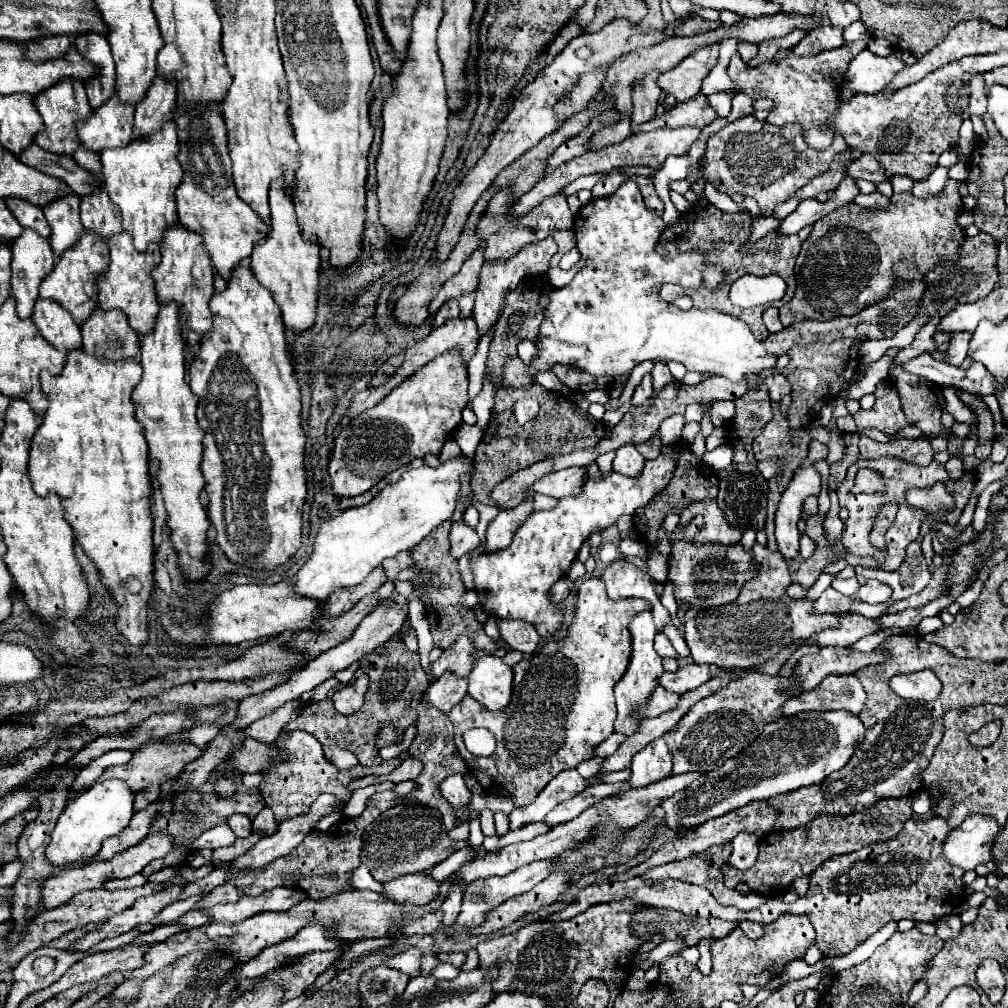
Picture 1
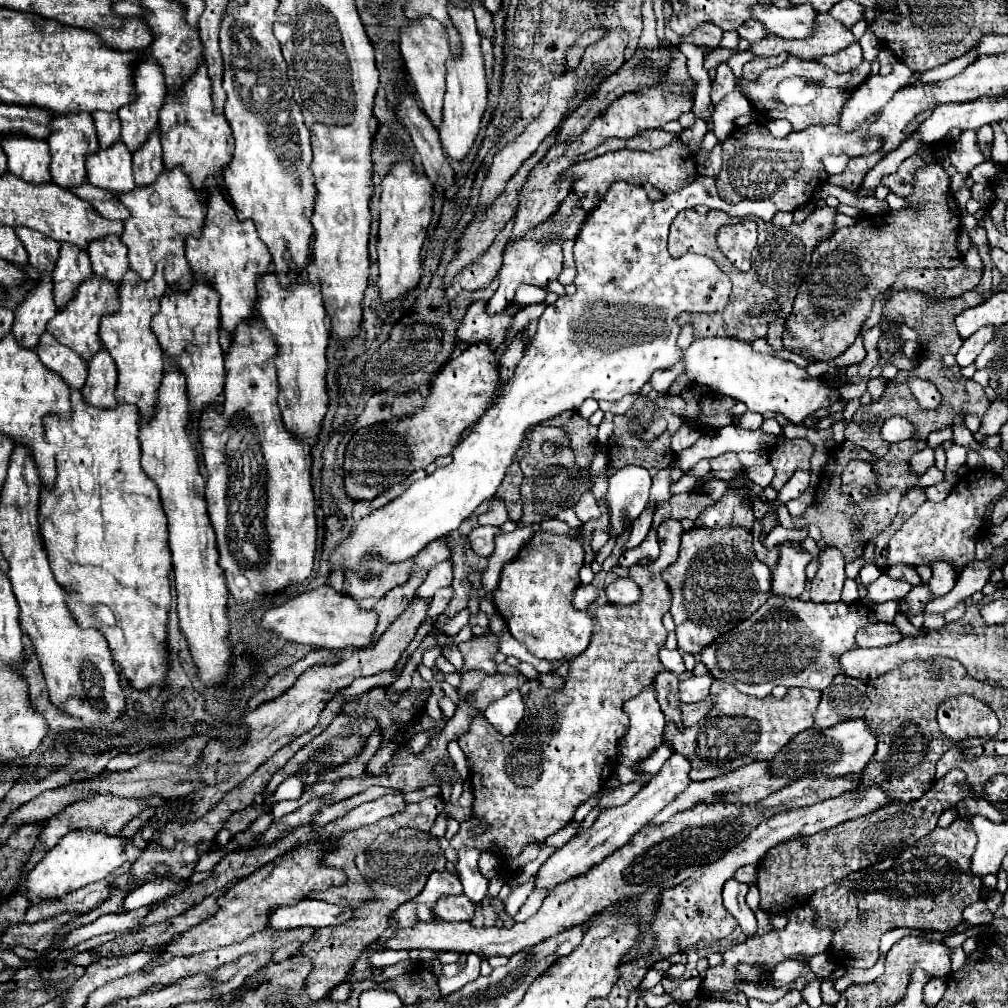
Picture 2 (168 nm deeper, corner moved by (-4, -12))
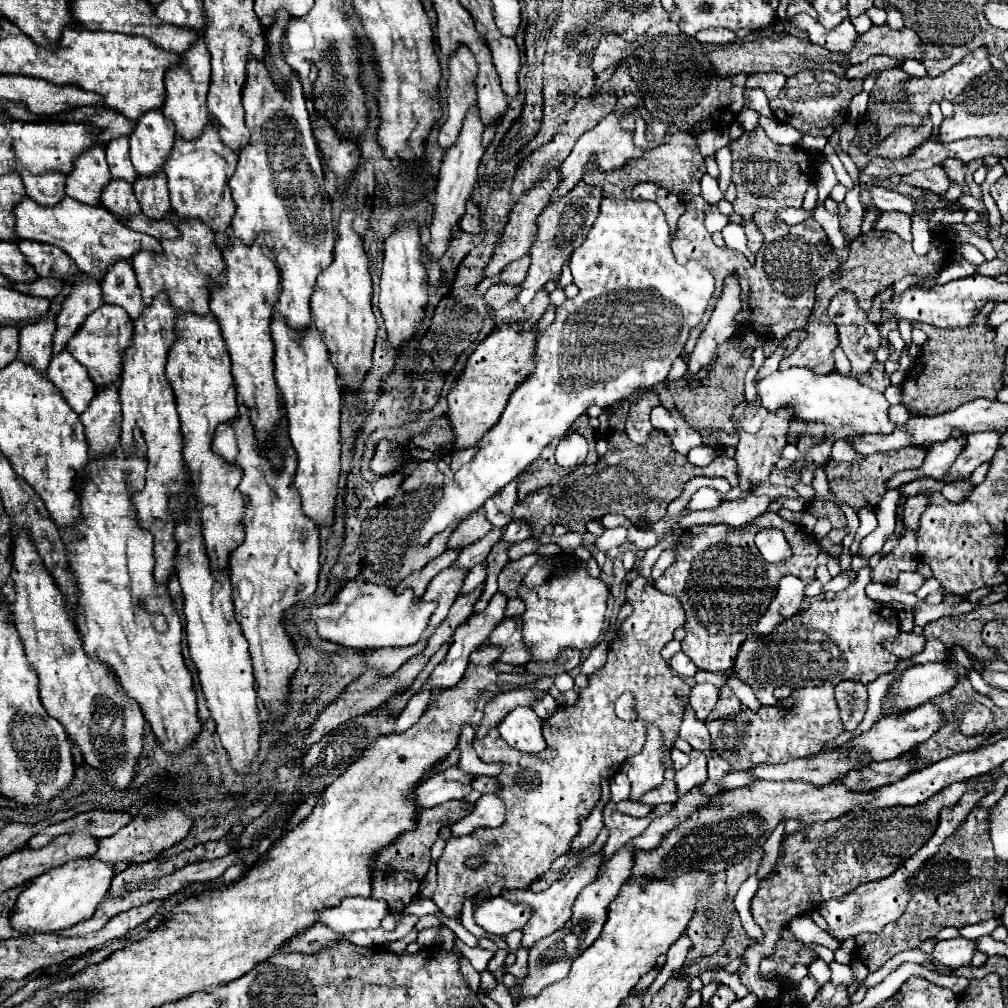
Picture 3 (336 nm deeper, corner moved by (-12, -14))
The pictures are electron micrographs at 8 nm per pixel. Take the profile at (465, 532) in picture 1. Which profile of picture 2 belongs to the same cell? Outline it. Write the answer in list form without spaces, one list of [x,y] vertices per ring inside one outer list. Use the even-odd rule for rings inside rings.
[[[494,526],[474,528],[468,534],[468,544],[478,556],[488,558],[492,554],[492,550],[494,550],[494,534],[498,534],[498,528],[494,528]]]

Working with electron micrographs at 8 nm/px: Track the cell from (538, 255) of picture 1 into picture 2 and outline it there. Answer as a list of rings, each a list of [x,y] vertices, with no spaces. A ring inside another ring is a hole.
[[[568,194],[568,198],[564,198],[560,210],[556,212],[556,218],[550,218],[548,222],[544,222],[544,226],[536,226],[536,230],[532,230],[532,234],[526,234],[524,240],[512,242],[512,246],[506,246],[504,262],[502,262],[502,268],[498,270],[500,286],[494,292],[494,296],[490,298],[490,302],[486,304],[486,312],[490,316],[494,316],[494,314],[502,312],[504,308],[508,308],[514,300],[518,286],[522,286],[522,284],[545,287],[552,280],[556,280],[562,272],[562,242],[578,236],[580,226],[584,224],[586,216],[588,216],[588,212],[582,210],[576,194]]]

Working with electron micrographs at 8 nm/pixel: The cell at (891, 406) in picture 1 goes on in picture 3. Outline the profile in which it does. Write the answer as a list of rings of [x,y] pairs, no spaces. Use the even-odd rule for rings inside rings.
[[[986,304],[980,314],[974,318],[978,320],[978,324],[970,324],[968,328],[932,328],[928,324],[914,324],[916,328],[924,330],[928,340],[922,346],[920,356],[916,358],[912,370],[906,374],[906,382],[902,384],[902,404],[916,416],[936,416],[936,414],[924,414],[924,412],[950,412],[954,408],[958,408],[960,404],[966,404],[970,400],[976,398],[986,398],[986,400],[996,400],[996,394],[1004,388],[1004,380],[1002,380],[1002,372],[1004,372],[1004,354],[1006,348],[1002,346],[994,346],[994,332],[996,328],[992,328],[988,324],[988,314],[992,312],[996,304]]]

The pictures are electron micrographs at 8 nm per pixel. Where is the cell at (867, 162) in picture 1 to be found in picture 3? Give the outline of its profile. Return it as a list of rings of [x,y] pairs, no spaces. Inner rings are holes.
[[[932,166],[932,168],[922,170],[922,172],[904,174],[902,180],[906,184],[912,184],[912,186],[918,186],[918,188],[936,192],[936,194],[946,194],[946,190],[950,186],[950,180],[948,180],[948,176],[946,176],[942,166]]]

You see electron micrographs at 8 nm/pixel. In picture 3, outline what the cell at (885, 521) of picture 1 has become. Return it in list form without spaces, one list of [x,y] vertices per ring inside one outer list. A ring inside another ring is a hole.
[[[906,532],[900,538],[900,544],[894,552],[886,554],[878,566],[872,568],[872,582],[878,584],[892,584],[898,580],[900,572],[916,572],[918,566],[918,554],[916,554],[916,534]]]

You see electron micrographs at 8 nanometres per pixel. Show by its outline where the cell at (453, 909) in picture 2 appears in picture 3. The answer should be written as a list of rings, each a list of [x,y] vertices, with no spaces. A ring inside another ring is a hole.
[[[490,898],[474,906],[474,920],[486,932],[496,936],[506,936],[512,930],[520,930],[532,916],[532,908],[528,904],[510,902],[504,898]]]

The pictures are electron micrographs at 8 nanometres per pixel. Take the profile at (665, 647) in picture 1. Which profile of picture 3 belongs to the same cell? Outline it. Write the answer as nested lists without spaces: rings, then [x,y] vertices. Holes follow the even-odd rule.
[[[678,652],[678,654],[670,660],[670,668],[672,668],[678,676],[682,676],[682,678],[692,678],[692,676],[698,672],[696,664],[692,664],[692,660],[690,660],[684,652]]]

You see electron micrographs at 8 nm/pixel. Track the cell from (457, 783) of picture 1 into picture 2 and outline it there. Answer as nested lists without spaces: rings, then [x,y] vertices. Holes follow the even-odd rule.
[[[462,846],[458,850],[458,860],[456,860],[456,872],[458,878],[464,886],[464,896],[470,898],[472,904],[480,904],[480,900],[486,896],[488,892],[488,880],[486,876],[478,870],[478,858],[480,858],[480,850],[472,848],[472,846]]]

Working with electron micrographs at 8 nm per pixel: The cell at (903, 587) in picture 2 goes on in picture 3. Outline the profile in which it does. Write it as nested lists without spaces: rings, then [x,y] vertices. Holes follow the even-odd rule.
[[[908,572],[908,574],[900,574],[898,582],[896,582],[896,588],[904,590],[904,592],[916,592],[920,586],[924,584],[924,578],[918,574],[918,572]]]

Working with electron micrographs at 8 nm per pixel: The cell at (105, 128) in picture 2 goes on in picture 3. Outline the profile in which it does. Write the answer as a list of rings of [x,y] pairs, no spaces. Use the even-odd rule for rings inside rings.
[[[116,138],[112,142],[108,142],[106,148],[106,158],[108,158],[108,166],[110,172],[116,180],[124,180],[128,184],[134,184],[138,174],[132,168],[130,162],[130,154],[128,154],[128,138]]]

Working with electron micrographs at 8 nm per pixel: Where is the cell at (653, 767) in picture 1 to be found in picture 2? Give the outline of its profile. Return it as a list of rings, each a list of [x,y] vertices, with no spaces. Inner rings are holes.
[[[672,754],[666,760],[666,764],[660,768],[660,772],[656,776],[652,776],[644,784],[644,790],[640,790],[626,806],[604,810],[596,818],[592,828],[588,828],[582,836],[574,836],[568,844],[564,844],[560,850],[556,850],[540,866],[540,870],[536,874],[536,880],[534,880],[534,888],[550,892],[554,886],[564,884],[564,882],[568,882],[568,880],[572,880],[572,878],[576,878],[580,874],[586,874],[590,868],[600,864],[616,848],[624,846],[624,842],[628,842],[628,838],[632,838],[636,834],[636,830],[644,828],[644,824],[650,822],[656,812],[660,812],[666,804],[670,804],[690,784],[688,772],[690,772],[690,762],[684,756],[680,756],[680,754]]]

